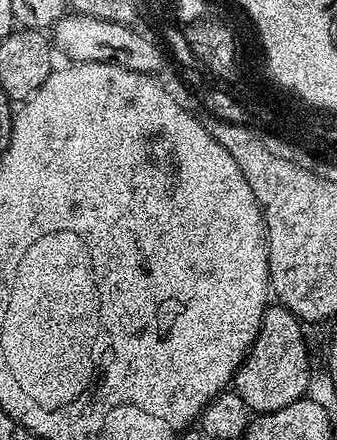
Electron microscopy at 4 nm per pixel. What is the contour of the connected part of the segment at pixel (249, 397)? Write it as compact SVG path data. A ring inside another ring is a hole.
M273 303L266 306L259 335L233 377L233 391L243 399L250 412L277 411L308 394L311 361L303 339L303 329L302 322L284 305Z

